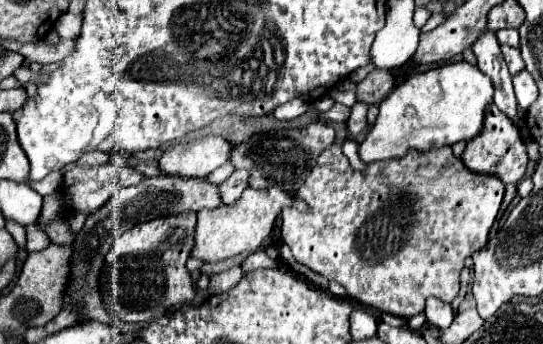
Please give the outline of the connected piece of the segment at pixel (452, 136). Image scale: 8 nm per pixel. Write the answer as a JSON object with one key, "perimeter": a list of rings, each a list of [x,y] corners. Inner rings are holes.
{"perimeter":[[[464,60],[412,74],[398,84],[380,104],[380,114],[360,142],[358,156],[364,164],[388,158],[402,158],[408,152],[428,152],[432,148],[468,142],[482,132],[486,108],[492,104],[492,80]]]}

